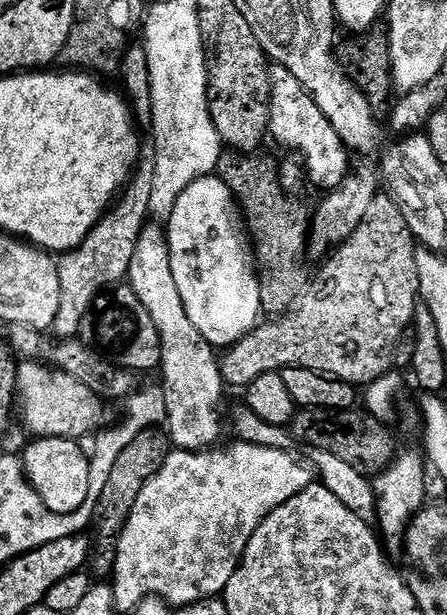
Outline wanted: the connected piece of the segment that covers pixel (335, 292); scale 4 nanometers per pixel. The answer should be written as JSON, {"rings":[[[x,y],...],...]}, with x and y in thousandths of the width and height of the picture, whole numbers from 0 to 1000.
{"rings":[[[846,312],[803,371],[725,421],[727,434],[709,446],[711,459],[685,470],[662,499],[609,520],[593,520],[602,524],[586,522],[510,564],[497,574],[503,577],[492,577],[494,616],[506,629],[555,631],[579,611],[626,605],[647,595],[676,595],[792,624],[823,624],[872,607],[879,574],[906,535],[924,530],[924,515],[933,511],[942,476],[937,436],[928,429],[935,405],[893,332],[868,314]]]}

